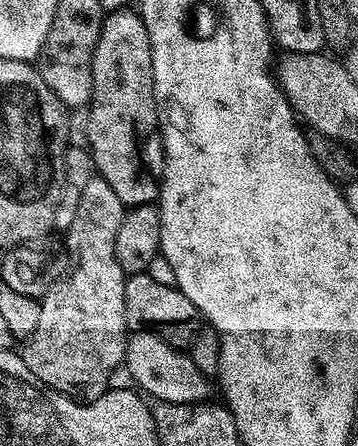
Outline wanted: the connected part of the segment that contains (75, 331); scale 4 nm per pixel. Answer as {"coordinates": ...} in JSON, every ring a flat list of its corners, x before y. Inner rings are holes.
{"coordinates":[[94,174,82,189,77,214,71,226,65,231,65,249,73,259,73,265,58,282,53,283,49,292,43,295,39,304,41,316,37,319,37,328,33,328,33,332,24,341,27,343,21,347,29,372,33,372,33,376,37,376,41,384,84,404,102,398,108,393,112,385,111,377,114,376,118,366,120,369,124,365,127,353,129,337,129,329,127,330,129,319,125,304,127,278,121,264,117,264,115,255,117,228,121,228,124,213,125,207,121,200,117,200,117,192,109,188,105,179]]}

